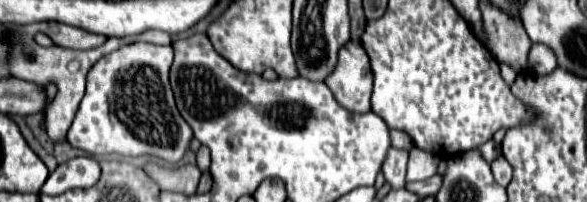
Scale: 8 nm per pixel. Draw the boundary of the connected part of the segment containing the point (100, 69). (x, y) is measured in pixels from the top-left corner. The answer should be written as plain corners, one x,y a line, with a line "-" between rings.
131,43
99,59
87,75
87,91
67,131
67,143
91,155
157,155
177,165
193,133
175,107
169,85
171,63
173,49
153,43

